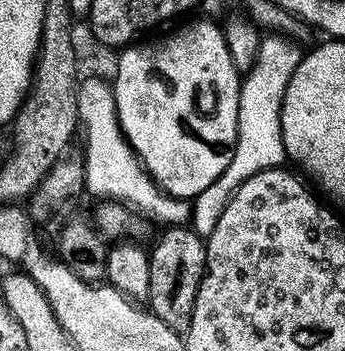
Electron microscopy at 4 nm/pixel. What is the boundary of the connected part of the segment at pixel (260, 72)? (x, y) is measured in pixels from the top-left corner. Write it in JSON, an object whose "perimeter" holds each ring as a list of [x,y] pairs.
{"perimeter":[[[270,33],[260,45],[260,51],[252,69],[245,72],[238,88],[238,133],[237,145],[233,151],[232,161],[228,169],[192,200],[192,212],[189,226],[200,236],[208,236],[216,229],[216,221],[220,221],[220,213],[224,213],[224,205],[232,197],[232,193],[248,177],[262,172],[266,168],[281,166],[287,158],[283,147],[282,102],[288,89],[288,81],[292,81],[292,73],[296,73],[296,65],[300,65],[304,51],[296,44],[289,43],[289,38]]]}

